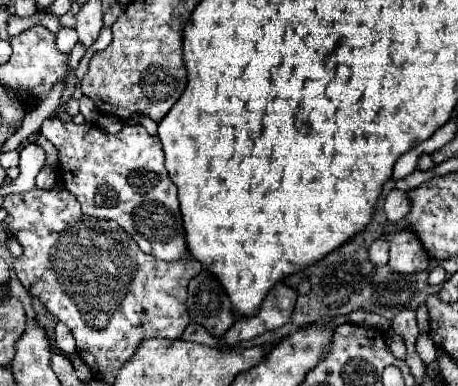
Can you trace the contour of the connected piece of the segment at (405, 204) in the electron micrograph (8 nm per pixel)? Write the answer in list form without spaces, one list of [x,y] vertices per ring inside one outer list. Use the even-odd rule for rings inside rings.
[[[391,190],[391,192],[387,194],[387,198],[385,198],[383,210],[385,210],[387,220],[401,220],[401,218],[409,212],[409,198],[407,198],[407,192]]]

